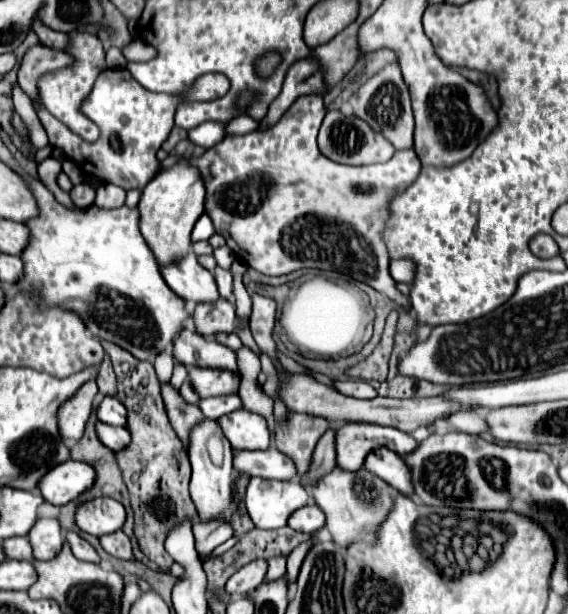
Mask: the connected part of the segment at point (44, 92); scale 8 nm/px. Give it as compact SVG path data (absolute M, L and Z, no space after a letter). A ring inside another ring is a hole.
M73 32L71 36L75 40L75 52L73 52L73 56L75 56L75 68L63 68L59 72L51 72L51 74L43 76L39 80L39 102L57 120L61 120L71 130L75 130L81 138L87 140L87 142L93 142L100 135L100 130L87 116L83 116L81 104L89 96L97 74L105 68L105 50L103 50L103 46L101 46L101 42L99 42L97 36L91 36L91 34L85 34L85 32Z

